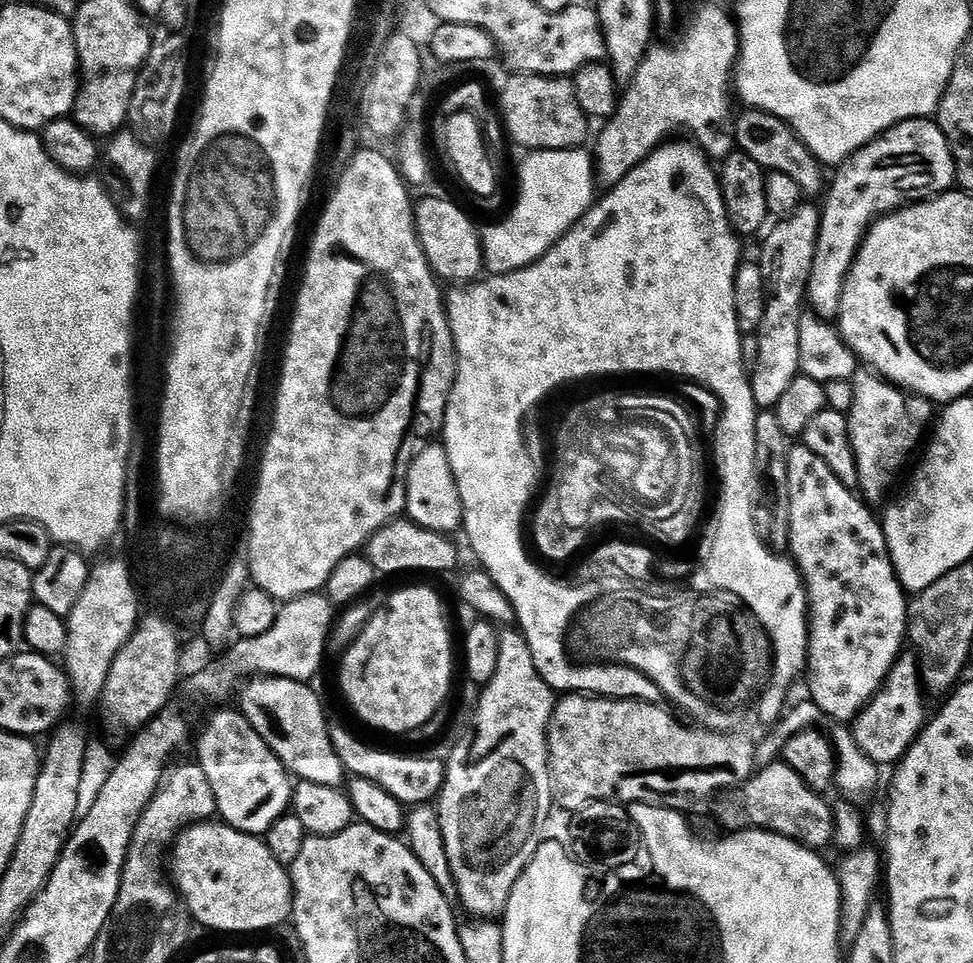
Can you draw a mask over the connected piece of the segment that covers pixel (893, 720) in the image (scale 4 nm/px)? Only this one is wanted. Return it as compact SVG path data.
M901 655L888 672L880 691L868 701L866 709L861 711L851 725L851 739L861 747L866 757L879 766L899 764L901 757L907 752L912 741L920 735L926 723L924 688L920 685L921 669L918 667L917 657L908 655Z

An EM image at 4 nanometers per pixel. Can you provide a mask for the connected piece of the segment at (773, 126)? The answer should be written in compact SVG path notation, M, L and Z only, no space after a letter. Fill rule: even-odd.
M745 109L736 120L732 138L739 151L747 154L765 171L780 171L788 174L806 195L816 193L823 187L823 167L815 155L797 138L784 120L760 109Z

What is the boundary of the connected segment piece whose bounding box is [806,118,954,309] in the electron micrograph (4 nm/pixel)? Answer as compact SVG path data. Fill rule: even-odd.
M913 118L893 124L861 145L847 160L840 161L835 172L832 185L828 184L826 188L828 197L822 203L816 256L806 287L807 299L812 299L816 308L835 309L839 305L844 277L852 268L864 231L875 217L908 198L903 196L920 192L935 180L944 180L947 176L949 179L954 169L946 134L942 134L935 119Z

